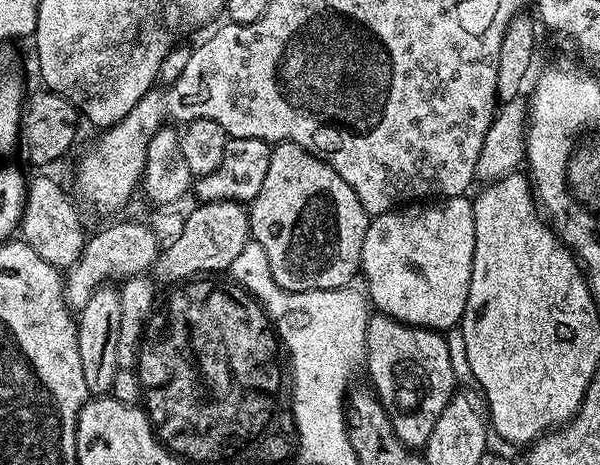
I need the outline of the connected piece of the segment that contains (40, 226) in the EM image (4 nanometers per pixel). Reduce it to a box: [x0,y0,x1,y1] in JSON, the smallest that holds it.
[19,177,86,271]

